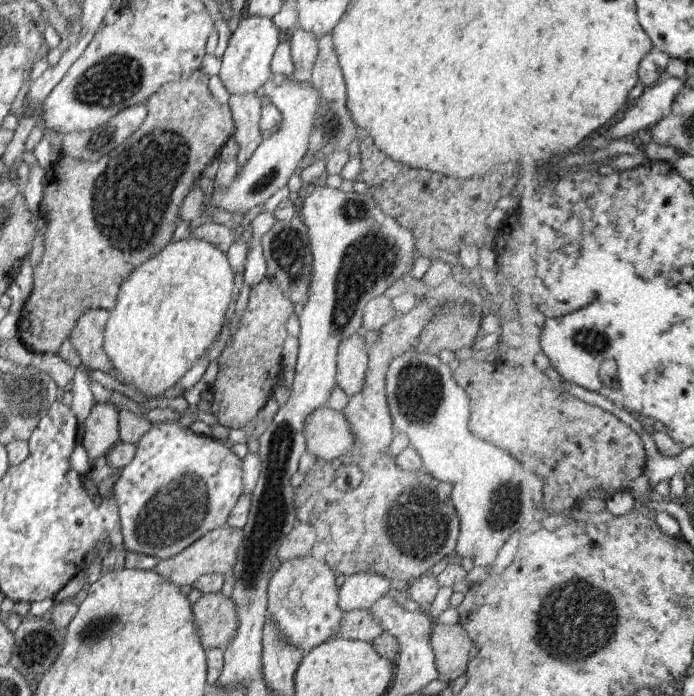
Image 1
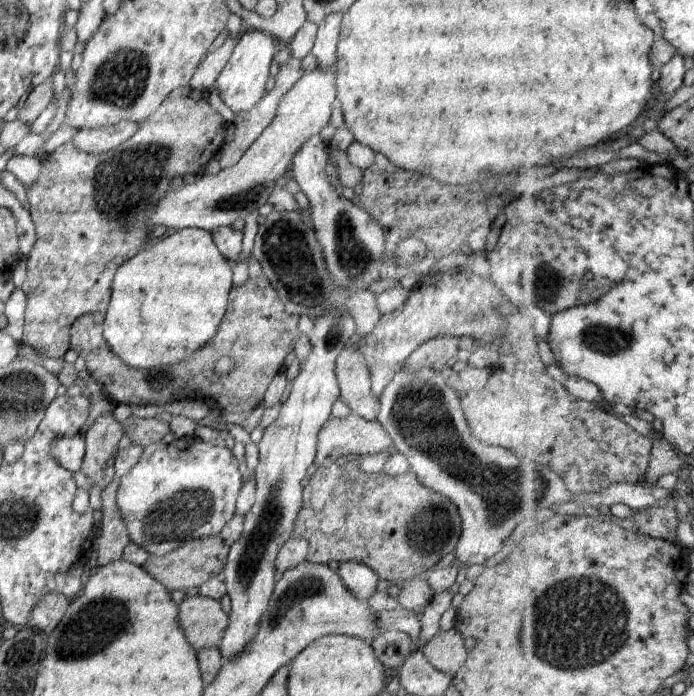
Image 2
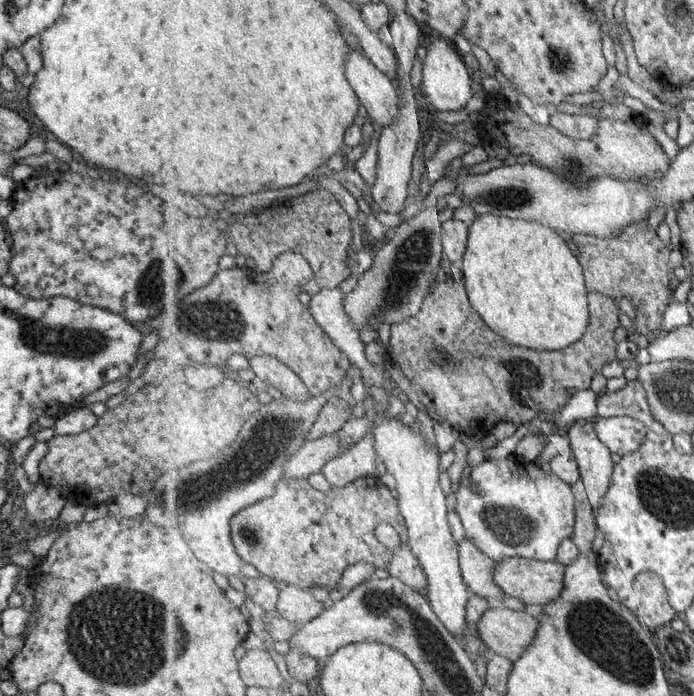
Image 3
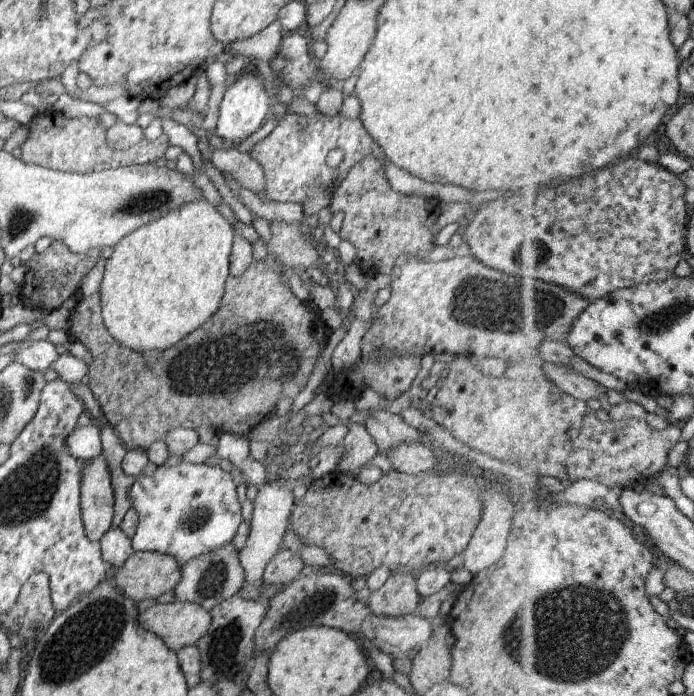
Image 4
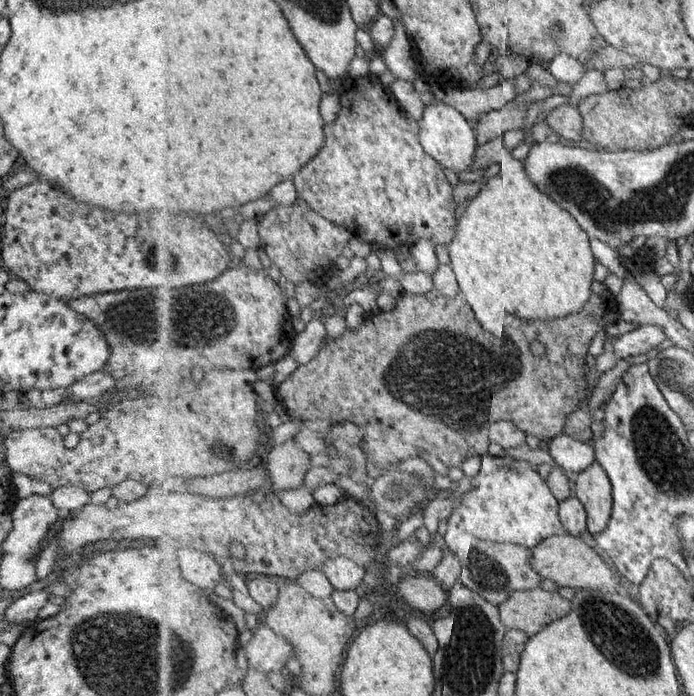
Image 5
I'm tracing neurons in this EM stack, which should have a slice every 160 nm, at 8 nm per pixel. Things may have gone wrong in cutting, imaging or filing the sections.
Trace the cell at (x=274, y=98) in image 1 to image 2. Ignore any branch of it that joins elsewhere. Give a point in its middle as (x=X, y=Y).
(x=228, y=195)

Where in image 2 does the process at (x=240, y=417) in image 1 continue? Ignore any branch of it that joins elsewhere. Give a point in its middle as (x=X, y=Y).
(x=254, y=331)

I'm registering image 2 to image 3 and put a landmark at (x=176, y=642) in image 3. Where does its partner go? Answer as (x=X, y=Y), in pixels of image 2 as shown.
(x=521, y=632)

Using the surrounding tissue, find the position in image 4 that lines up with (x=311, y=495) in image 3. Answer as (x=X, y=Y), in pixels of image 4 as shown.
(x=386, y=485)

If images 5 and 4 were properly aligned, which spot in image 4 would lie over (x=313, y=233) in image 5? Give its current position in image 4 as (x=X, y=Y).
(x=379, y=218)

